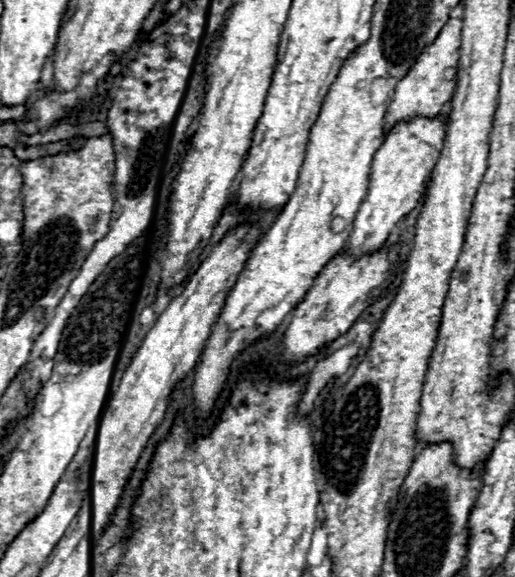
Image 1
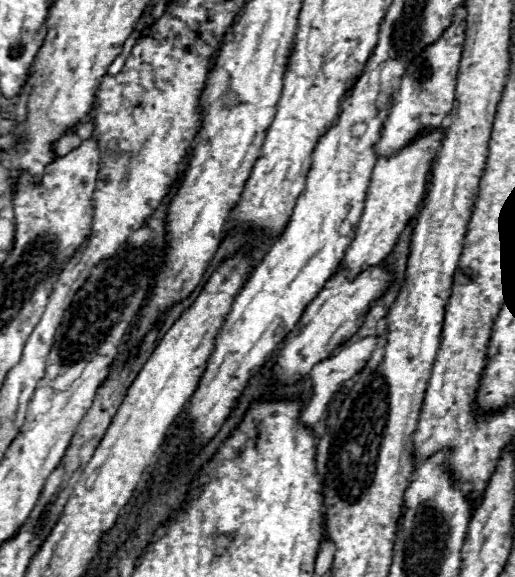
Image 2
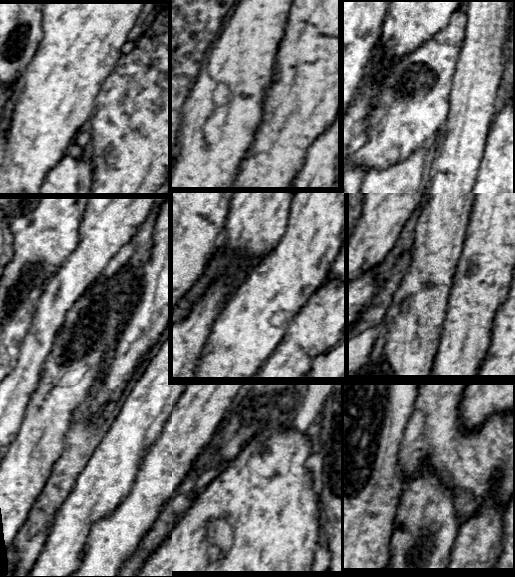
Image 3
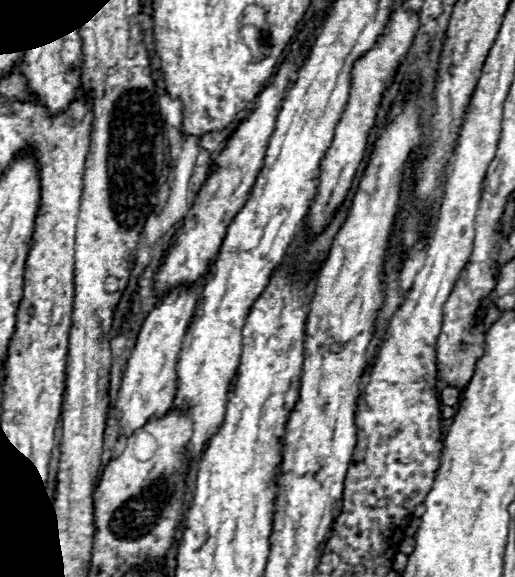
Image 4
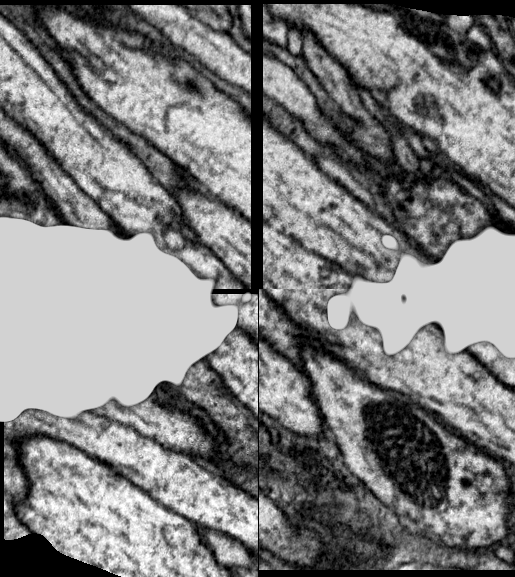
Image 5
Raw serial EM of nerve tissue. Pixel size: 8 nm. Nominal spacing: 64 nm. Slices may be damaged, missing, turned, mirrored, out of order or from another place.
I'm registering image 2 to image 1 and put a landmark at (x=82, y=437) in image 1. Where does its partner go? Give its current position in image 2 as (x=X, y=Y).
(x=71, y=436)

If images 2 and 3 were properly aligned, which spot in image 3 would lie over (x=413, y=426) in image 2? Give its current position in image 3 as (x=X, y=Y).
(x=410, y=417)

